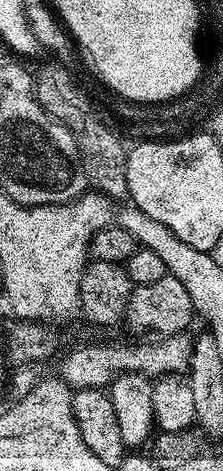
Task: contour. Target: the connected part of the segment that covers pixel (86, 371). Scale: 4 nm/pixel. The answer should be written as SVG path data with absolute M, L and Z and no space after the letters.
M184 333L162 337L158 346L115 346L111 342L89 342L86 346L77 346L61 362L59 377L74 391L105 390L120 374L145 374L151 380L162 376L177 376L188 371L191 355L191 342Z

